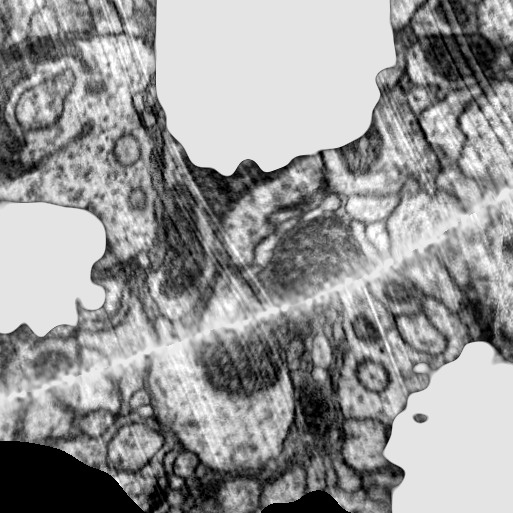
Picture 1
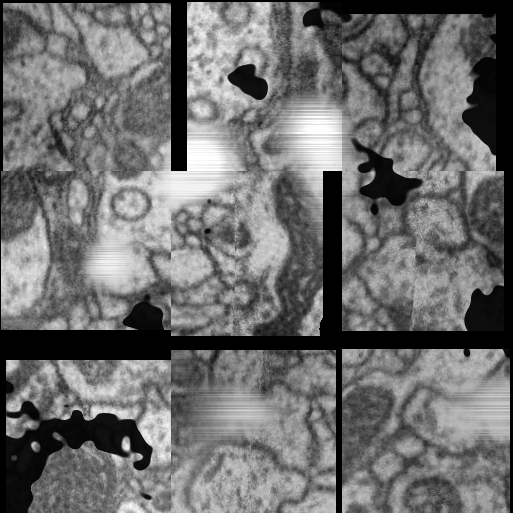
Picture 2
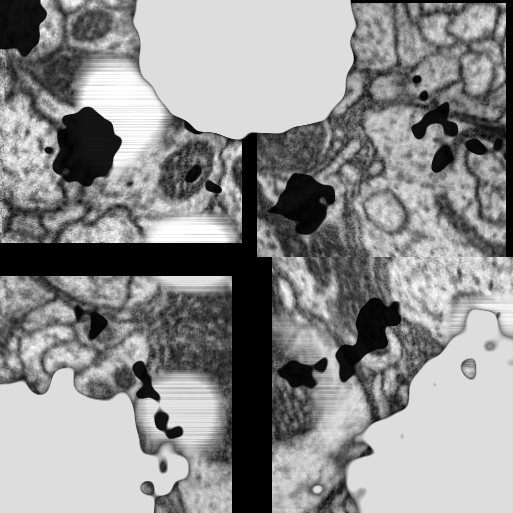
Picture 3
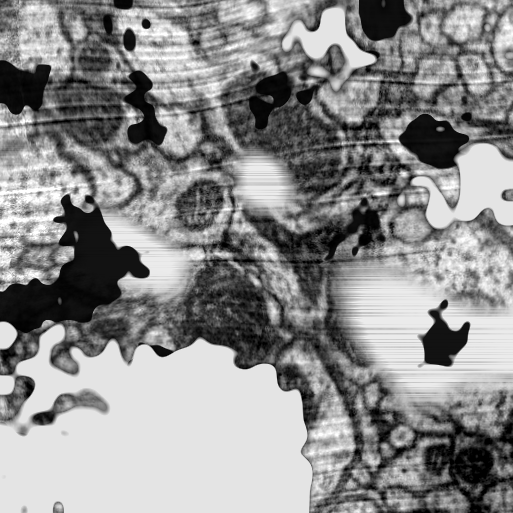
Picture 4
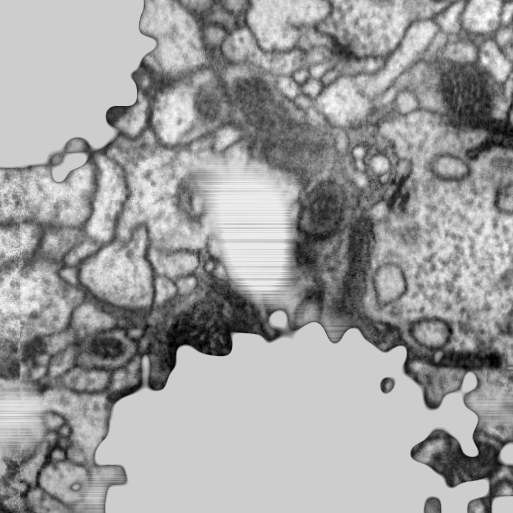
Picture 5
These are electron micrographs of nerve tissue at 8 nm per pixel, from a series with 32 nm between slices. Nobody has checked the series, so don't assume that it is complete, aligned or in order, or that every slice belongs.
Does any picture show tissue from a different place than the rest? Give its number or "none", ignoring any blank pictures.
none

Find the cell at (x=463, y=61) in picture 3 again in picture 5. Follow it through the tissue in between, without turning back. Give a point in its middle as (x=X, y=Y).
(x=492, y=60)

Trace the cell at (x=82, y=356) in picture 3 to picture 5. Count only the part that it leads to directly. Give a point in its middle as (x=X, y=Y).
(x=80, y=380)

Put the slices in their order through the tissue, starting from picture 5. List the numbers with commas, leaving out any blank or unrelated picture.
5, 2, 1, 4, 3

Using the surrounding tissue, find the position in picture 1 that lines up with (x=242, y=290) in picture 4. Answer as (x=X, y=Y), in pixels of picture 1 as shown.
(x=299, y=239)

